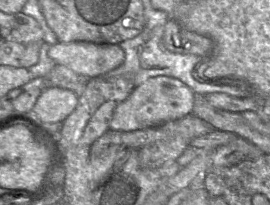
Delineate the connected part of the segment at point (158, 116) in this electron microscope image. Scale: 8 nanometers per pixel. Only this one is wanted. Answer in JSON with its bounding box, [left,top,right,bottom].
[110,76,195,131]

